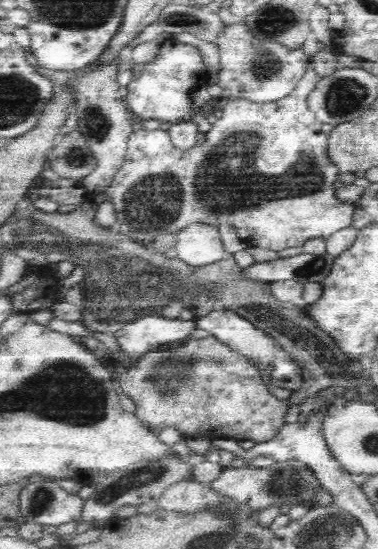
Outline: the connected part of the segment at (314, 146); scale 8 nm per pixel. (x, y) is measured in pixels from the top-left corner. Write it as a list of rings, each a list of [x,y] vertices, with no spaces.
[[[310,34],[306,38],[306,41],[302,44],[302,54],[306,56],[308,60],[308,67],[304,71],[304,76],[300,79],[300,82],[296,85],[296,88],[290,95],[280,99],[280,101],[274,101],[270,103],[258,103],[252,102],[246,99],[234,99],[229,97],[228,102],[222,108],[222,116],[217,121],[210,125],[210,128],[205,131],[203,141],[196,141],[190,149],[178,149],[171,140],[168,130],[162,130],[157,128],[156,131],[150,131],[143,128],[139,128],[132,132],[129,137],[129,144],[127,147],[127,154],[125,164],[123,168],[114,176],[112,185],[107,189],[105,195],[106,200],[110,200],[110,203],[114,204],[116,210],[116,232],[130,238],[134,242],[138,242],[142,247],[151,247],[153,241],[160,236],[176,236],[190,227],[190,225],[206,225],[212,229],[220,228],[221,225],[230,225],[231,229],[235,229],[235,233],[238,237],[247,244],[247,247],[260,247],[262,249],[269,249],[270,251],[284,251],[288,247],[300,247],[304,245],[308,239],[322,238],[328,239],[330,235],[341,231],[343,228],[351,225],[351,219],[353,215],[353,204],[340,203],[336,200],[334,195],[334,182],[337,181],[338,170],[328,160],[326,151],[327,134],[322,132],[318,119],[315,118],[314,113],[310,111],[307,101],[310,97],[310,93],[314,92],[320,83],[321,78],[314,72],[313,64],[310,59],[320,51],[320,46],[316,38]]]

